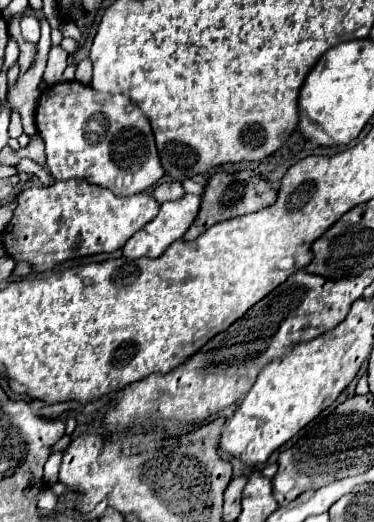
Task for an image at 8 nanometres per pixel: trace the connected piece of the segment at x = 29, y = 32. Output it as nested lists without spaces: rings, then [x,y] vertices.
[[[23,16],[21,20],[21,36],[25,42],[37,44],[39,40],[39,20],[35,16]]]

